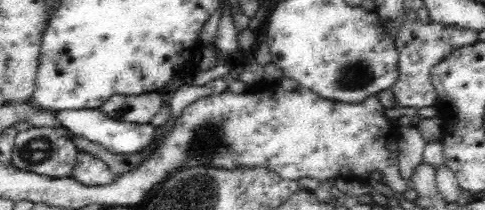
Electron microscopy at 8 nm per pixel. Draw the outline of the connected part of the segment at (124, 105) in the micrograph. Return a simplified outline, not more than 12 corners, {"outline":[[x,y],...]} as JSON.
{"outline":[[115,94],[100,109],[111,119],[147,124],[161,94]]}

